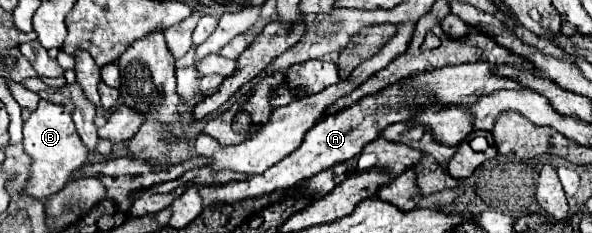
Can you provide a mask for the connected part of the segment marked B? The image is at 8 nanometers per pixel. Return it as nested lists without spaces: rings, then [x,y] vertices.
[[[39,100],[39,106],[35,112],[31,112],[29,120],[23,126],[23,146],[25,152],[33,158],[31,164],[31,176],[25,186],[25,194],[45,200],[51,194],[57,194],[73,176],[75,170],[79,170],[89,156],[89,150],[83,146],[75,122],[71,118],[73,106],[71,104],[53,104]]]

